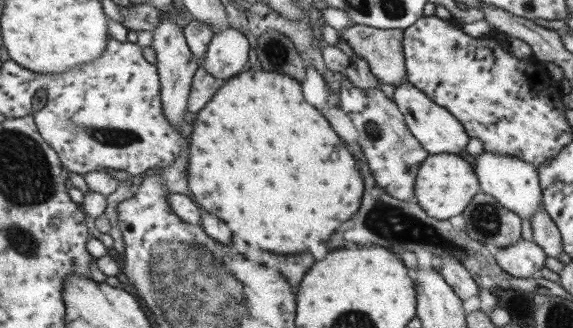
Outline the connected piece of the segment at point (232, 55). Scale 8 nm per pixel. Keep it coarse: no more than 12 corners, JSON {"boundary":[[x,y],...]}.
{"boundary":[[239,30],[210,40],[202,68],[225,81],[250,62]]}

